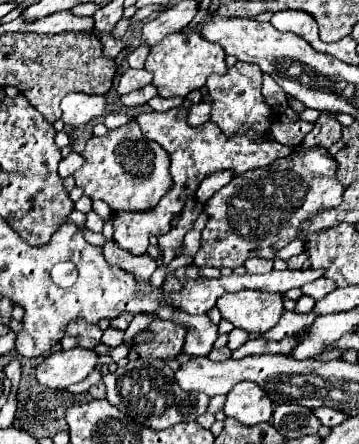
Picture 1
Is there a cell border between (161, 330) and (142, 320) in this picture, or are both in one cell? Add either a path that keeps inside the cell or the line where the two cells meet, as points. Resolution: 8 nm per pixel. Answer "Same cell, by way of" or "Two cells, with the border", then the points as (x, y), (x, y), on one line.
Two cells, with the border (143, 332), (144, 329), (148, 325), (150, 325), (150, 323), (152, 323), (154, 319), (158, 317)

